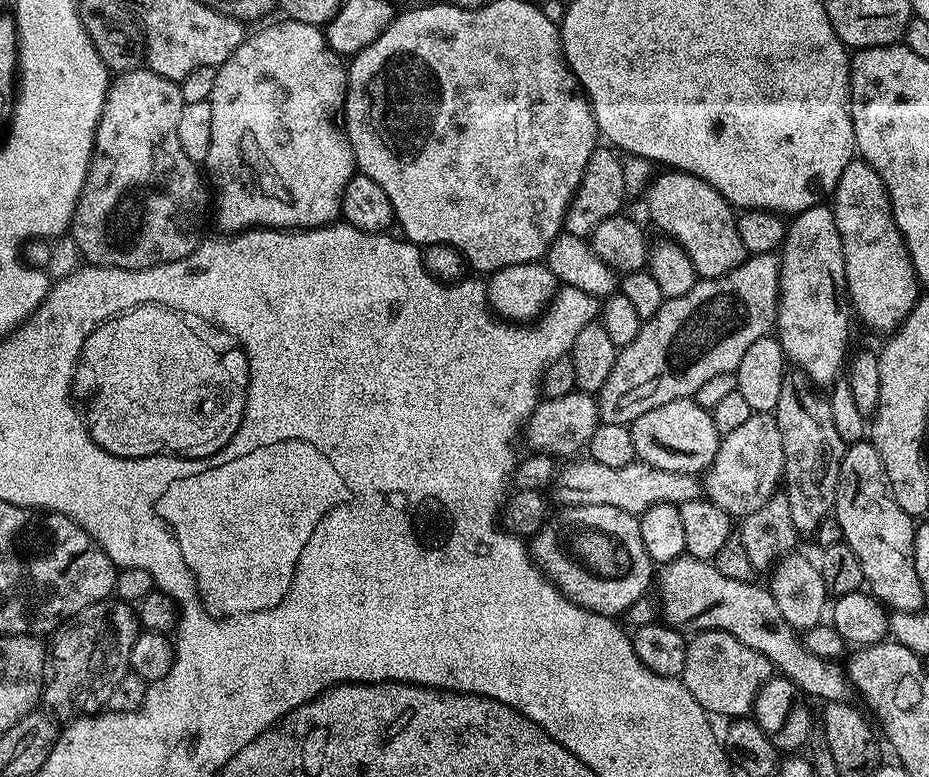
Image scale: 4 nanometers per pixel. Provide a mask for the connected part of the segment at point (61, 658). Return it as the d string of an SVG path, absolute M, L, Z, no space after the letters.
M117 598L94 602L94 606L86 606L86 610L61 624L51 637L50 671L44 682L43 707L63 722L97 715L107 705L114 686L130 670L130 650L137 635L138 621L133 605Z

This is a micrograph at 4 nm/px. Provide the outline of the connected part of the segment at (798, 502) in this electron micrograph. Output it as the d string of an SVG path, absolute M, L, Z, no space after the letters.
M796 366L785 371L774 413L785 458L782 495L790 502L790 514L800 534L813 533L835 509L838 470L846 447L844 440L838 438L838 430L834 430L834 414L830 414L828 396L819 396L816 391L817 385L803 369Z

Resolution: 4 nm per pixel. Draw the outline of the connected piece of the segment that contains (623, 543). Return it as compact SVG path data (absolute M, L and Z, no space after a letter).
M570 506L561 512L564 513L556 524L545 524L541 532L531 537L530 550L540 569L560 589L560 593L579 608L613 618L619 617L619 612L620 615L627 613L628 608L649 591L648 583L654 580L654 565L646 554L646 546L642 546L639 519L633 513L614 506Z

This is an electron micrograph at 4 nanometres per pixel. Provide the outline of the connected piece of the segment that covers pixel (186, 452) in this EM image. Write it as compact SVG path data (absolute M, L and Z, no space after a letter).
M143 304L128 312L123 312L121 316L113 316L111 320L104 321L92 331L90 338L86 338L80 351L80 360L76 363L74 396L82 405L89 434L94 438L94 442L98 442L98 446L102 446L102 450L122 458L166 455L183 456L185 460L201 460L222 450L222 446L226 446L230 438L234 438L244 417L244 407L248 397L248 359L237 340L233 342L232 348L226 348L226 352L222 352L222 358L220 358L216 348L210 348L204 342L206 322L207 319L198 318L198 314L179 312L176 308L167 308L161 304Z

